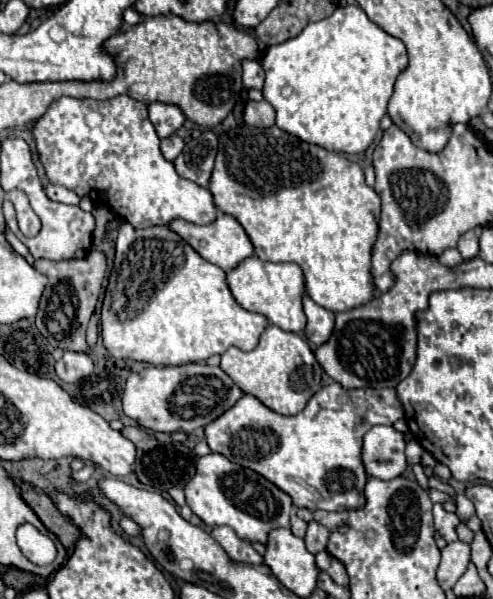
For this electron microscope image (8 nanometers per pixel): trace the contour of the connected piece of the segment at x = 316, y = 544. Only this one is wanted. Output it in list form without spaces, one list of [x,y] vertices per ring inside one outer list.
[[[310,522],[308,524],[308,530],[306,530],[306,536],[304,536],[304,542],[306,542],[306,548],[316,554],[316,552],[322,552],[328,544],[328,538],[330,538],[330,530],[318,522]]]

